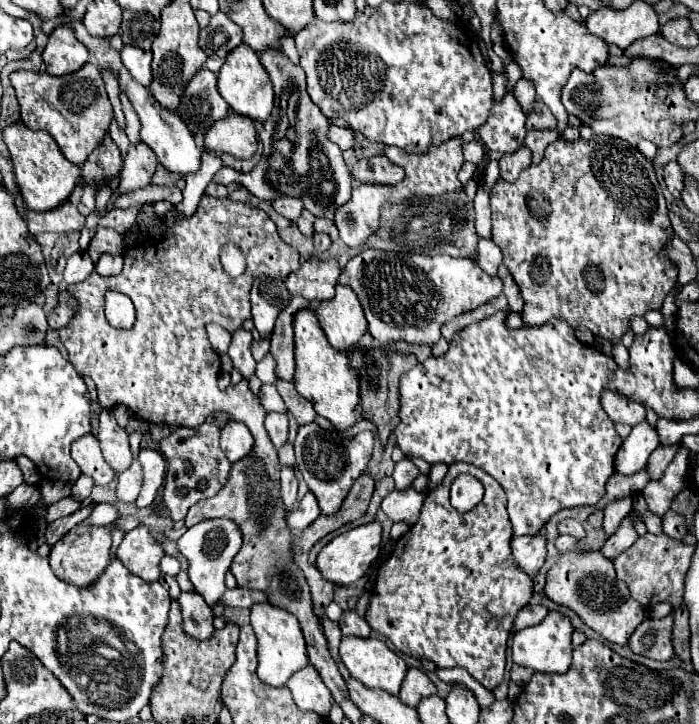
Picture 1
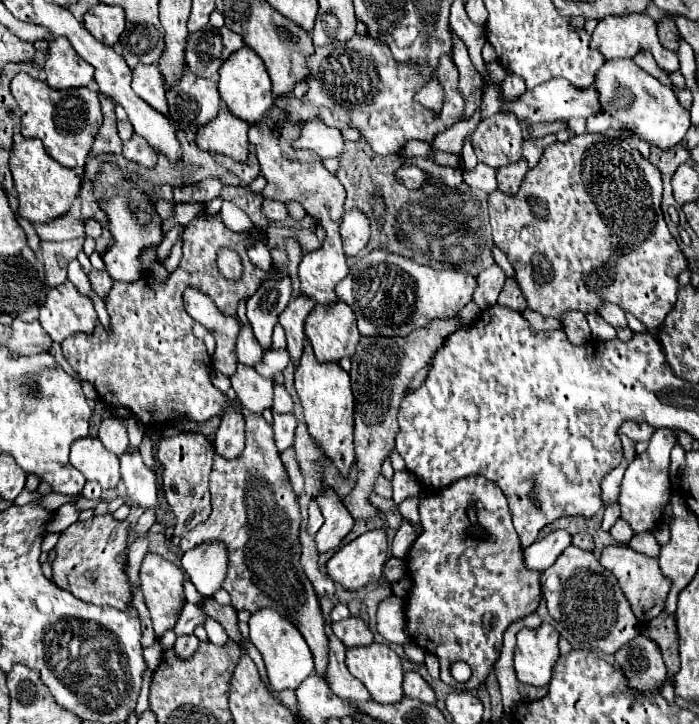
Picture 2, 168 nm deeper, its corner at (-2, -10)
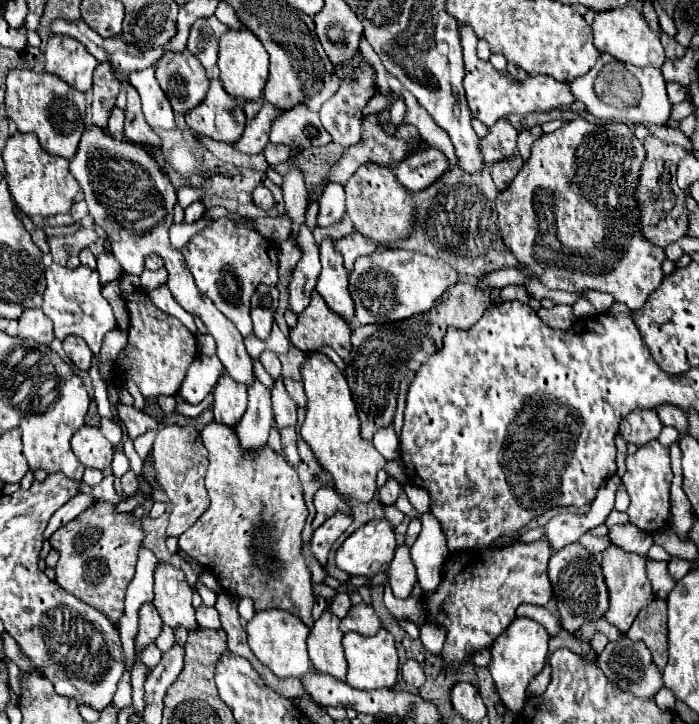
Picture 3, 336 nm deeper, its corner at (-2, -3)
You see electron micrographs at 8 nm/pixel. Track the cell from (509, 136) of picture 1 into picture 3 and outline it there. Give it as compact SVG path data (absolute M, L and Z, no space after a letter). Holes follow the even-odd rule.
M499 119L493 127L489 127L487 137L481 139L481 151L485 157L485 165L493 165L501 159L507 159L517 153L517 131L507 119Z

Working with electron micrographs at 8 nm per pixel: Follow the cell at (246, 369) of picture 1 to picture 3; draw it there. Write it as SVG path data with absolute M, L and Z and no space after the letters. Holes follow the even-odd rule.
M255 381L249 387L247 411L233 425L241 449L247 453L255 453L263 449L267 445L271 425L273 425L273 409L271 409L269 389L261 381Z

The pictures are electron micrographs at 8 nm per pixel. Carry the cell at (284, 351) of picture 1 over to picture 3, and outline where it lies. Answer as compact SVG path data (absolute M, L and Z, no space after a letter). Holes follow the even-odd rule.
M309 243L303 247L303 257L291 271L291 283L289 283L289 307L299 313L303 311L311 301L311 291L315 289L317 277L321 273L319 263L319 247L315 243Z

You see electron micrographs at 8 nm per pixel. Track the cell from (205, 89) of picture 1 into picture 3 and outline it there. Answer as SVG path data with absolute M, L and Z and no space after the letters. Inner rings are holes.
M165 51L155 67L155 77L171 101L175 115L183 115L205 99L209 77L191 51Z

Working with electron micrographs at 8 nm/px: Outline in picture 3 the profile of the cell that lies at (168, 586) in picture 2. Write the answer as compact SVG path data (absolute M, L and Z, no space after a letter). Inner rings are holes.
M159 563L155 573L155 599L161 619L171 629L185 627L187 631L197 629L195 609L191 605L191 587L185 573L169 563Z

